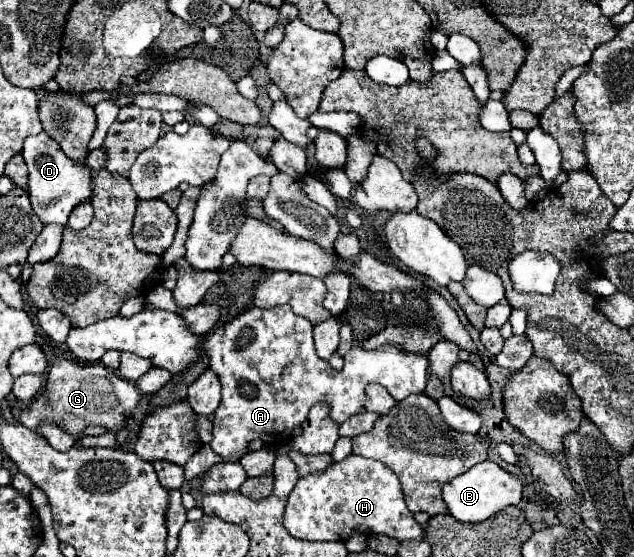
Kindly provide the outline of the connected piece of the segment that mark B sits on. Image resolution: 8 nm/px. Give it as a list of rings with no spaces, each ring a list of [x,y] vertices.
[[[481,461],[473,465],[469,471],[457,475],[449,483],[443,485],[443,501],[447,505],[449,515],[453,515],[461,523],[479,523],[499,513],[507,505],[517,505],[521,501],[523,485],[517,477],[503,471],[493,461]]]

